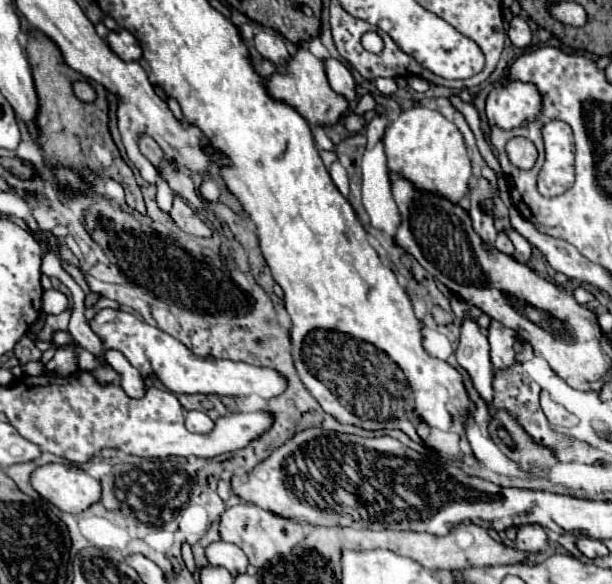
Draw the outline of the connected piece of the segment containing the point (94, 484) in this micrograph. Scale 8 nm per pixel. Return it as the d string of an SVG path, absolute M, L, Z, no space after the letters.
M46 464L32 472L32 488L62 512L80 514L100 500L100 482L66 464Z

